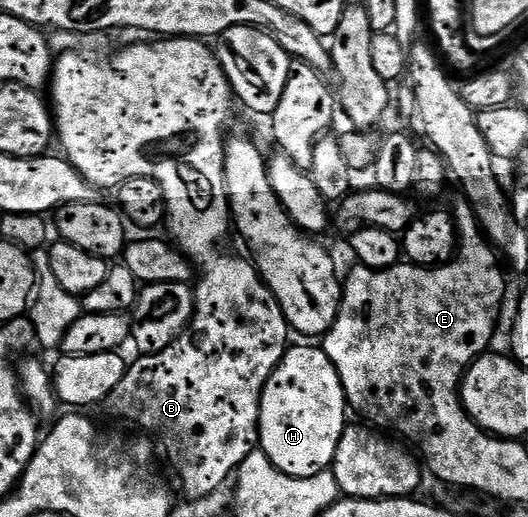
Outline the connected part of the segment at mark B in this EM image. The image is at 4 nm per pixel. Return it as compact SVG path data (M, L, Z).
M179 36L176 38L157 38L153 44L133 44L130 48L125 48L122 52L114 54L110 60L88 60L85 56L80 56L77 50L65 50L60 53L57 65L53 68L53 100L51 96L51 115L55 121L55 136L61 140L60 151L64 159L68 160L71 166L79 173L87 183L93 185L94 189L109 188L115 190L125 180L131 178L151 178L159 182L159 190L163 190L165 199L164 223L169 224L168 235L172 243L180 248L189 258L190 264L199 273L199 279L195 284L193 293L193 319L189 321L189 327L185 329L183 335L175 338L167 350L163 350L154 356L136 357L137 361L130 363L125 370L123 382L115 386L115 390L110 394L107 401L107 408L110 408L121 420L130 420L133 424L138 424L145 432L150 432L153 436L161 439L161 444L165 447L165 452L169 455L169 460L173 463L173 468L177 471L177 476L181 479L181 484L185 487L185 492L193 500L201 500L204 496L209 496L212 492L217 492L225 484L225 479L232 477L240 468L243 461L258 447L259 437L257 434L257 423L261 413L261 391L265 388L265 383L269 381L269 375L276 370L279 362L290 347L291 329L285 320L283 310L279 302L271 294L271 290L261 279L261 273L257 270L256 263L240 260L233 252L224 252L221 243L225 240L229 228L231 232L231 213L229 211L229 196L225 192L225 141L226 137L221 136L221 131L225 128L225 123L229 120L229 115L233 112L235 97L233 87L229 84L225 72L221 69L221 64L217 61L217 53L212 47L209 48L204 39Z

